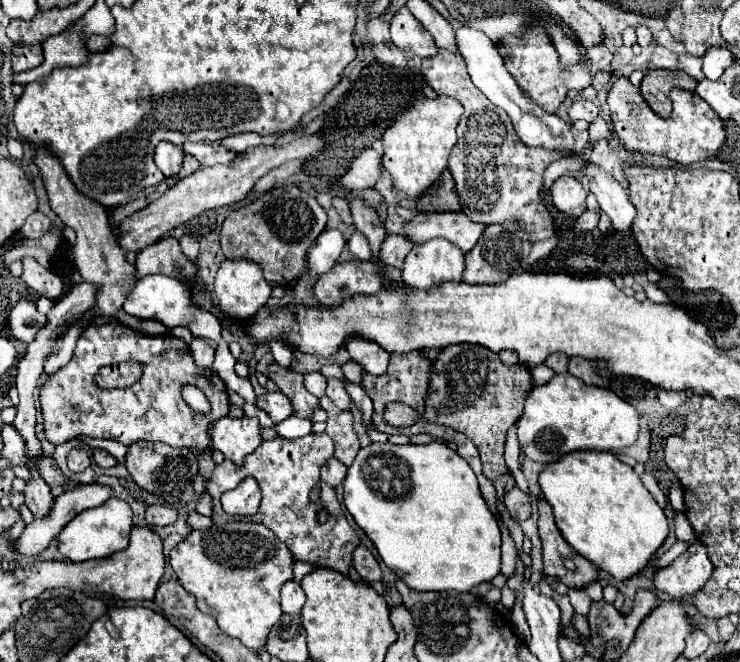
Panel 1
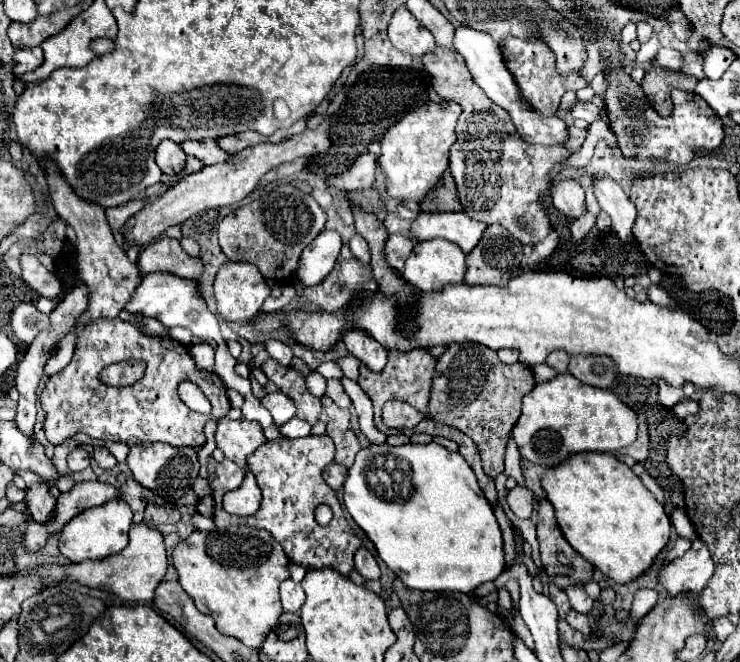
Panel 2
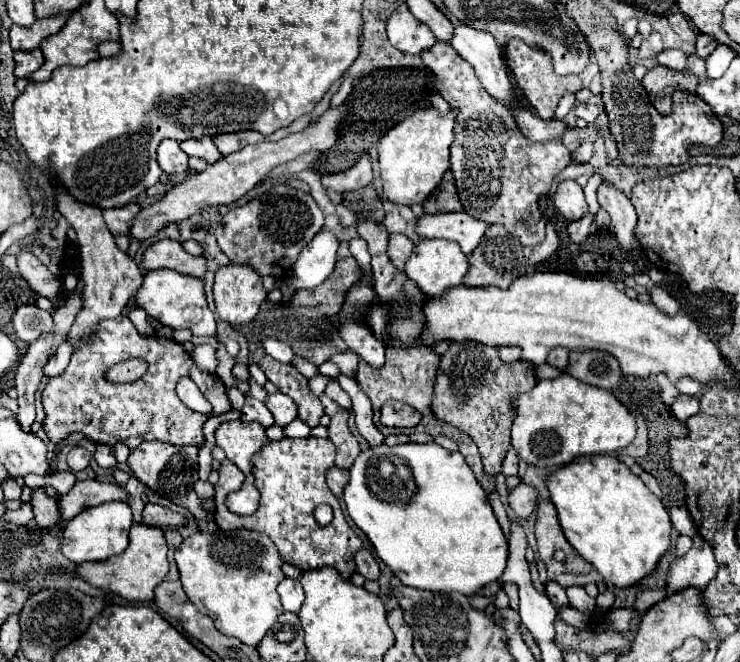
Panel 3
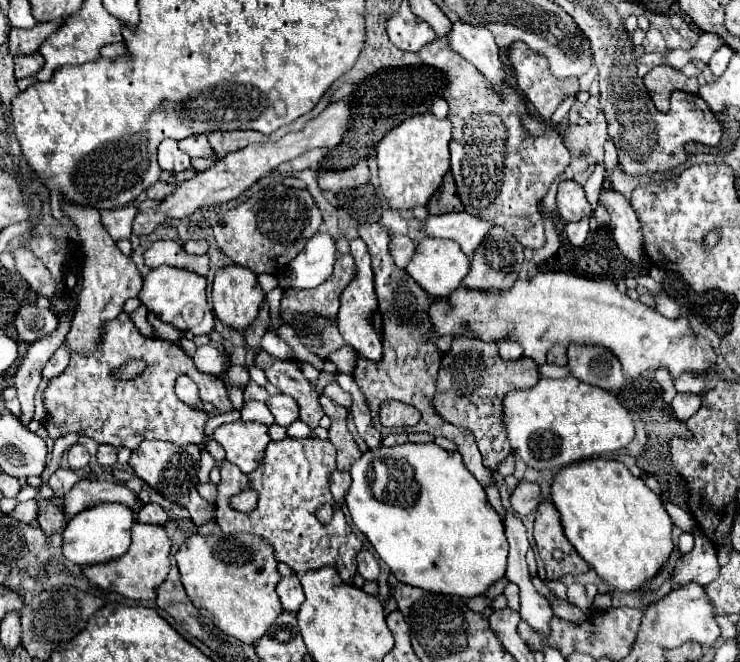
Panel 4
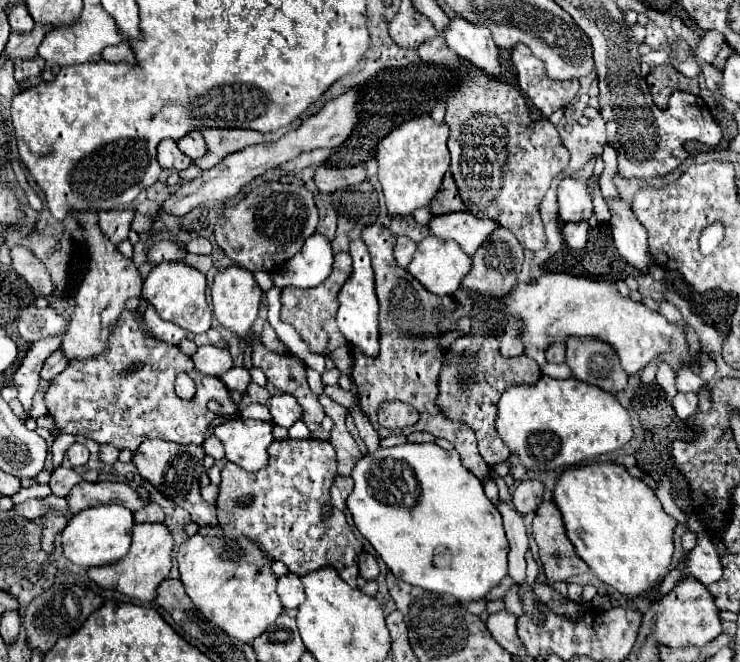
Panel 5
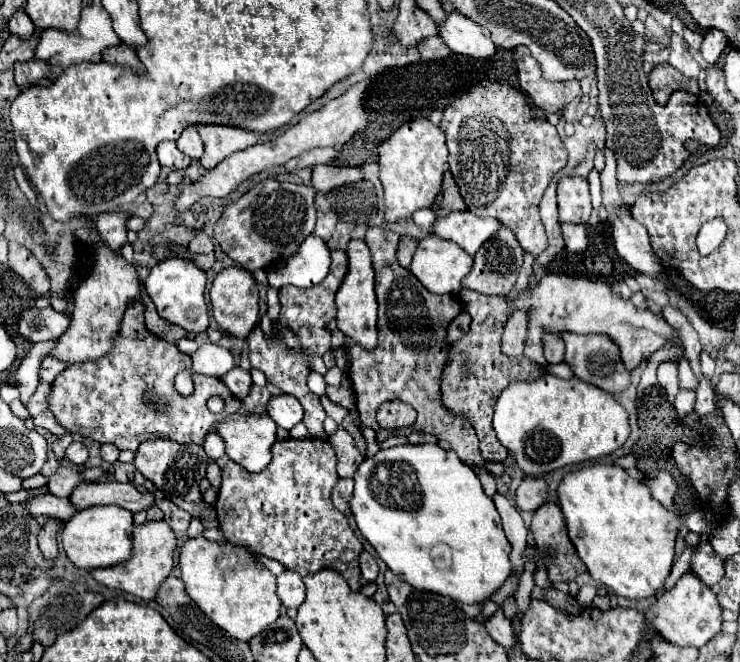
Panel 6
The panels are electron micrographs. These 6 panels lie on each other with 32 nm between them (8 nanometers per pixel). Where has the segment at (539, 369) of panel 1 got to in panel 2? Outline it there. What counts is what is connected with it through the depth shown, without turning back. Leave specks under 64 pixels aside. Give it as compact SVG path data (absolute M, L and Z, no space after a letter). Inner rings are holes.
M540 364L540 366L534 368L534 378L536 378L538 384L540 384L540 382L548 382L548 380L554 378L554 376L556 376L556 372L554 372L548 364Z

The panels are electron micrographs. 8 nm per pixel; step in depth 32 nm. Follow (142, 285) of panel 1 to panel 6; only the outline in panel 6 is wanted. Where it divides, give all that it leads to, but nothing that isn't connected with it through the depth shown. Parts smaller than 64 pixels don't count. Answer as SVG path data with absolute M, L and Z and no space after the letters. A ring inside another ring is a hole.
M170 258L170 260L158 262L150 270L148 278L144 280L144 288L146 288L146 294L150 296L150 300L154 302L158 314L164 320L168 320L172 324L178 324L184 330L194 332L194 334L200 334L200 332L208 330L210 316L208 316L208 306L204 302L206 274L200 268L196 268L190 260Z

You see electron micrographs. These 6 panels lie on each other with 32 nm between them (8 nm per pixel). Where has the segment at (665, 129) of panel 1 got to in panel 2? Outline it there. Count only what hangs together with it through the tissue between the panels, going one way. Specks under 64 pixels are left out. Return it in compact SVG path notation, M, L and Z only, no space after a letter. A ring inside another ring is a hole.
M602 34L598 36L596 44L610 54L610 60L606 62L606 106L608 106L608 118L610 128L618 138L618 146L624 152L624 156L636 156L636 158L664 158L674 164L690 164L696 156L700 156L702 150L716 150L724 140L724 128L722 120L712 112L712 108L696 94L674 90L674 110L668 118L662 118L656 114L654 108L650 108L648 100L644 98L644 92L638 84L632 82L632 78L618 68L620 60L620 46L612 40L612 36Z

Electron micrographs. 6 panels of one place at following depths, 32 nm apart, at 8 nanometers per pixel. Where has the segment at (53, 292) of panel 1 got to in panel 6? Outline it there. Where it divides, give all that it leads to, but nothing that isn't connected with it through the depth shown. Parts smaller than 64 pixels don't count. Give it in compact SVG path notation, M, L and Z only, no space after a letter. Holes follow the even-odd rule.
M10 242L10 268L20 274L40 296L48 294L48 274L38 264L38 260L28 252L28 248L20 246L18 242Z

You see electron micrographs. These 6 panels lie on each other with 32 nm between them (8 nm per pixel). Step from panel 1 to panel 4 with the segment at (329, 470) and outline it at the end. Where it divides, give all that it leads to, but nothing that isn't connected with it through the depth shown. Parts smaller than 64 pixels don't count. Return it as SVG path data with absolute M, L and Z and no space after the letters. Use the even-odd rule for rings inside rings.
M334 470L330 474L330 492L334 496L334 500L338 504L342 504L342 498L346 494L346 488L350 488L350 474L348 472L340 472L340 470Z

